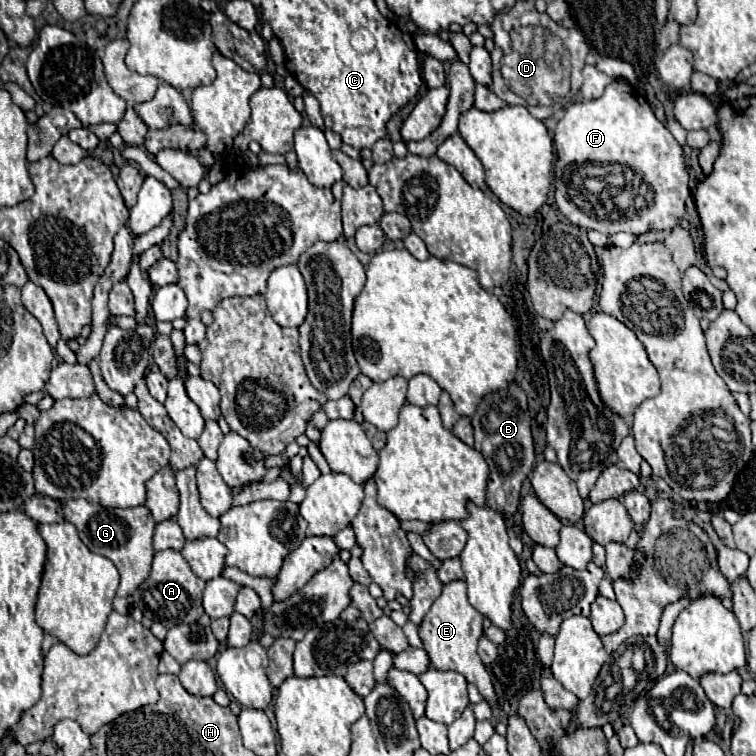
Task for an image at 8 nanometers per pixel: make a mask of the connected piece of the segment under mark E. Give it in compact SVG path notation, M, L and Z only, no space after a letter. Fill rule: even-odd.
M454 580L444 584L444 590L440 594L440 598L432 604L432 608L428 610L424 622L420 624L418 632L424 644L424 650L430 656L430 664L436 670L454 670L460 672L468 682L476 684L476 688L480 690L480 694L484 696L484 700L488 704L496 702L496 694L492 688L492 680L490 674L486 672L486 666L482 664L482 660L476 654L476 644L482 636L482 622L484 616L470 606L468 596L466 596L466 580Z

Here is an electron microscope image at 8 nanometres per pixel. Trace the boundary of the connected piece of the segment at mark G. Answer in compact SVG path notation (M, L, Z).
M58 500L58 504L60 504L58 514L76 526L78 536L88 546L88 550L110 558L118 568L120 586L116 594L130 596L150 574L150 566L154 558L152 534L156 522L152 520L152 528L150 528L150 510L146 506L104 508L100 504L90 504L86 500Z

